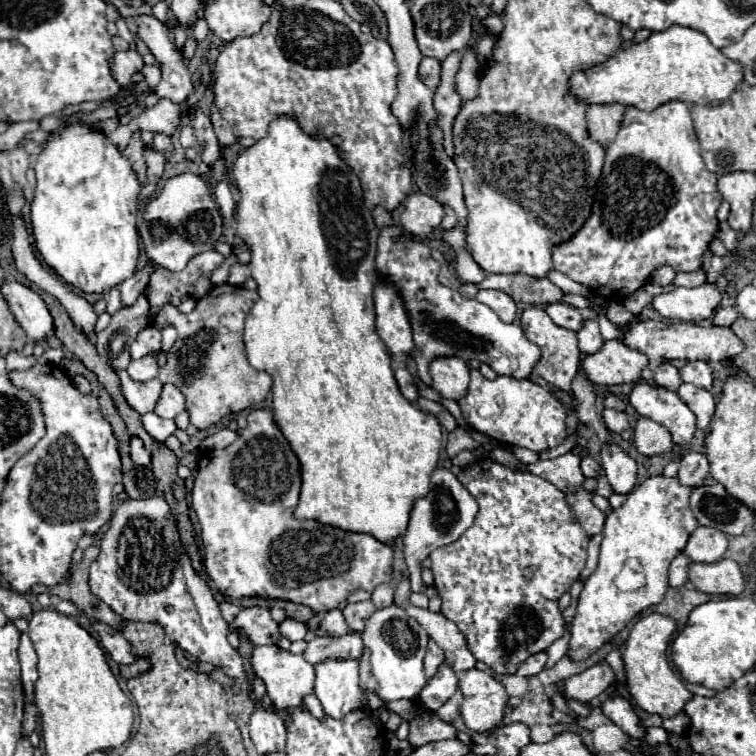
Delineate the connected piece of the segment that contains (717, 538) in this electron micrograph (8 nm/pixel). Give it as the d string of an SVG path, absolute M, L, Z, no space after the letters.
M698 526L684 548L692 562L718 562L728 548L728 536L720 530Z

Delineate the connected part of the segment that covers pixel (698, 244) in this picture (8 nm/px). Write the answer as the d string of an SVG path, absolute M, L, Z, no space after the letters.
M680 100L666 102L652 112L628 106L616 140L606 146L606 162L596 186L596 204L592 206L590 222L570 242L554 248L554 270L588 286L596 296L620 302L648 284L652 272L660 266L670 264L676 272L698 270L702 266L702 254L718 232L716 212L720 204L722 194L716 188L716 176L704 166L690 106Z

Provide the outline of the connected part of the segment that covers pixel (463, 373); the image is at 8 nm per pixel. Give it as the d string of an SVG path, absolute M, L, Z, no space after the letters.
M440 356L430 362L432 388L450 400L460 400L468 390L468 366L458 356Z

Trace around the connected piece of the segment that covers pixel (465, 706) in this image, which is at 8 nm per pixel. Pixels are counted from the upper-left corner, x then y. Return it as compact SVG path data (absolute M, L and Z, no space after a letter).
M474 668L464 674L458 688L462 692L460 712L472 732L484 734L502 722L508 696L498 678Z

